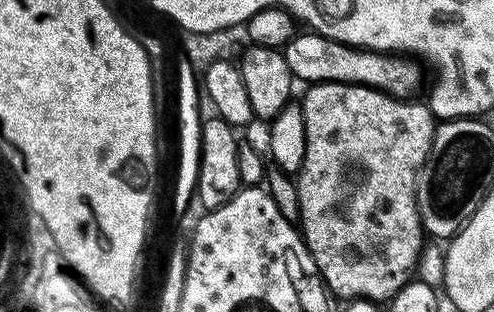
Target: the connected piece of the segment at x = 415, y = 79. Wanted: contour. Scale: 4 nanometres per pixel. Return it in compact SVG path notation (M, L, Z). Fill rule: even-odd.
M317 33L295 34L286 44L284 54L288 69L295 80L303 79L303 84L315 83L359 83L361 87L375 87L385 95L395 95L398 99L410 99L422 87L423 64L417 58L402 53L368 51L364 47L350 47L335 39Z

